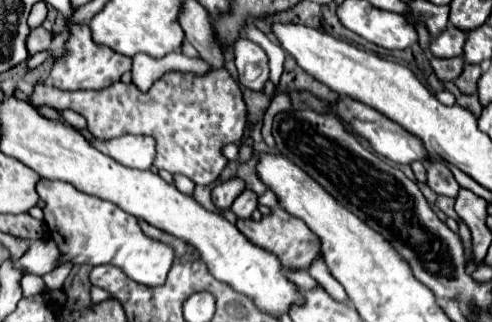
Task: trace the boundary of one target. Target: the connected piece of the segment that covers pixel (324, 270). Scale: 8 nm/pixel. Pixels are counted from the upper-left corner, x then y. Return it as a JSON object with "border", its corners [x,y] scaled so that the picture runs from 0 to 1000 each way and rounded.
{"border":[[[648,789],[648,795],[640,801],[640,814],[632,814],[628,851],[632,851],[632,863],[640,863],[640,870],[673,913],[673,925],[681,925],[681,932],[689,932],[689,938],[705,938],[705,932],[709,932],[705,913],[701,913],[701,901],[697,901],[697,888],[669,851],[669,832],[661,826],[657,789]]]}

